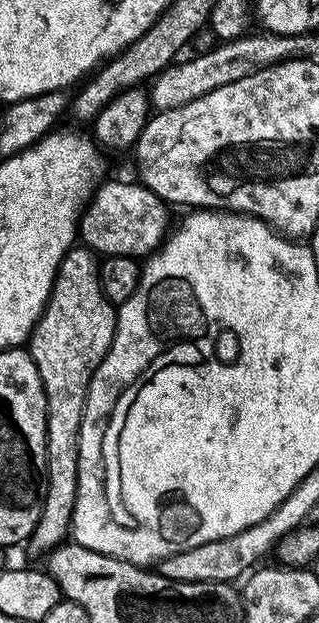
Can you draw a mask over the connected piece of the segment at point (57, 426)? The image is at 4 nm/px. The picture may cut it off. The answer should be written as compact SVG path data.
M70 249L61 260L57 278L53 281L53 292L45 304L45 311L37 321L27 343L27 350L33 356L39 369L39 377L45 386L45 438L47 440L47 458L43 472L43 502L39 512L41 520L31 533L31 543L49 543L56 547L66 542L71 531L73 508L77 505L77 441L81 430L81 417L85 413L85 396L89 389L89 381L102 359L113 343L113 335L117 332L116 318L101 319L101 306L106 306L105 294L99 282L99 263L94 252L89 249Z

